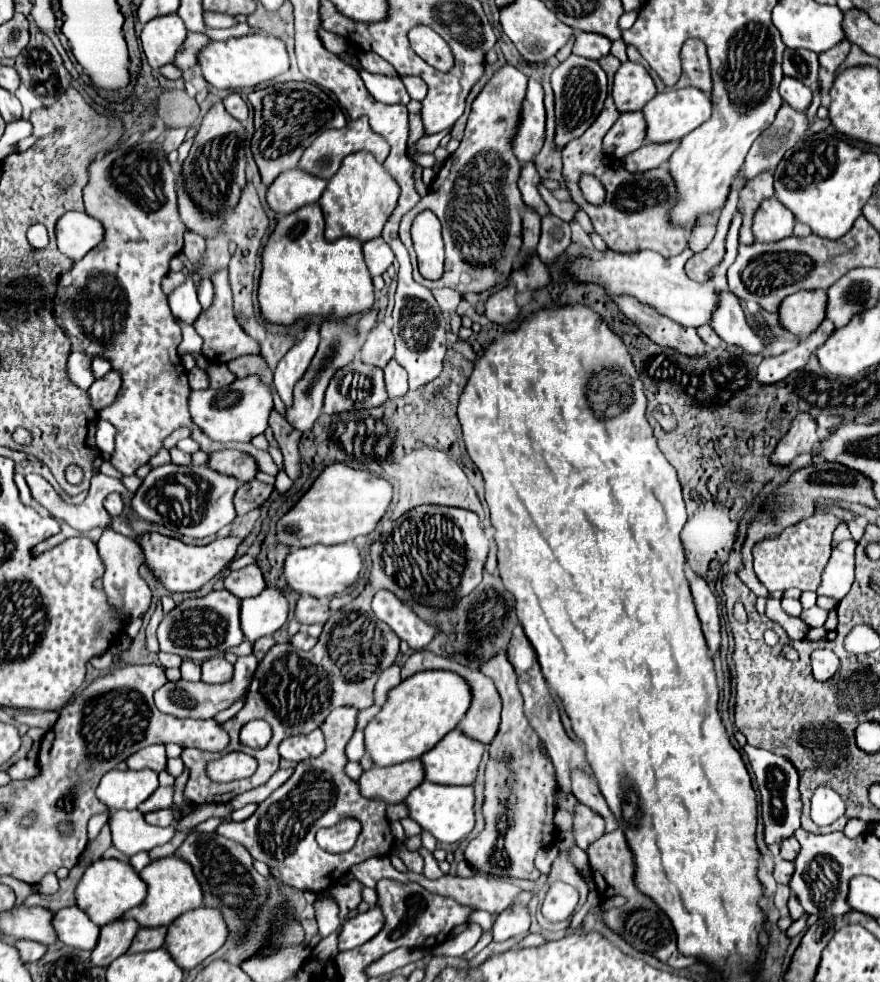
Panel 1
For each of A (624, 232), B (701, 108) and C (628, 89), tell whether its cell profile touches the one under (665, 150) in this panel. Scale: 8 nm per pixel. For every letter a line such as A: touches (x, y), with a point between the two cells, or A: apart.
A: touches (640, 172)
B: touches (663, 142)
C: apart

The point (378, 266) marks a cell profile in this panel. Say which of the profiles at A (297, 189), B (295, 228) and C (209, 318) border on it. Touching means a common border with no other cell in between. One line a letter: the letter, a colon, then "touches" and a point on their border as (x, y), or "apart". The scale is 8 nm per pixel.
A: apart
B: touches (365, 261)
C: apart

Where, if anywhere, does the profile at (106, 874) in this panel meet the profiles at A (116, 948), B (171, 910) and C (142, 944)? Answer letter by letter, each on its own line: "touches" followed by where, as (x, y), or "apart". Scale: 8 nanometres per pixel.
A: touches (111, 922)
B: touches (145, 896)
C: apart

